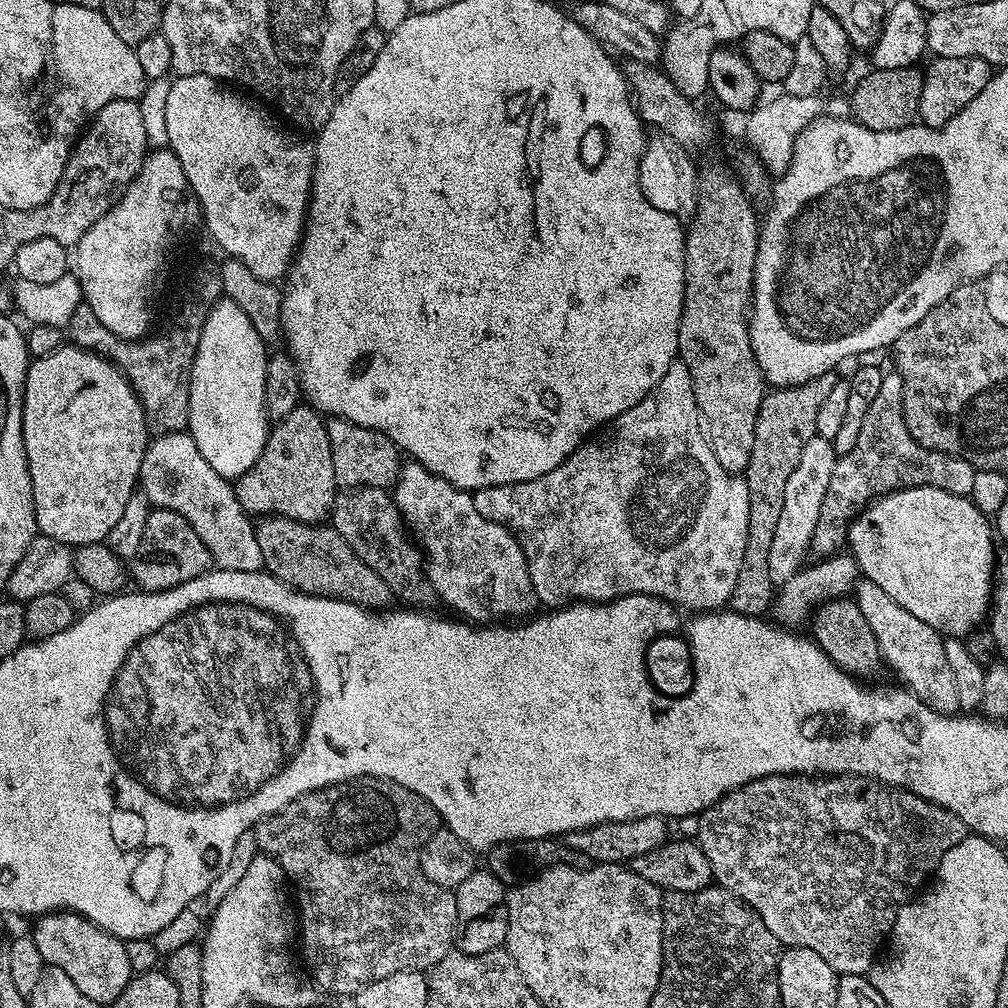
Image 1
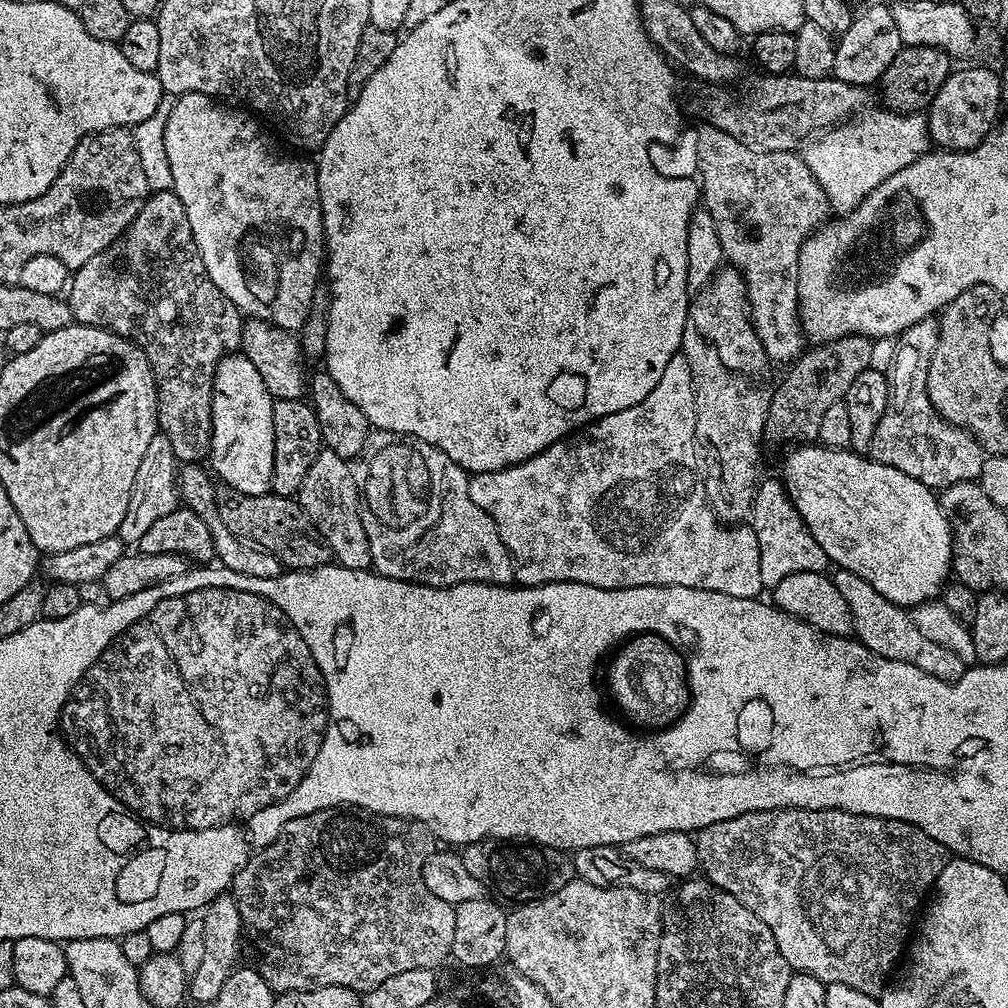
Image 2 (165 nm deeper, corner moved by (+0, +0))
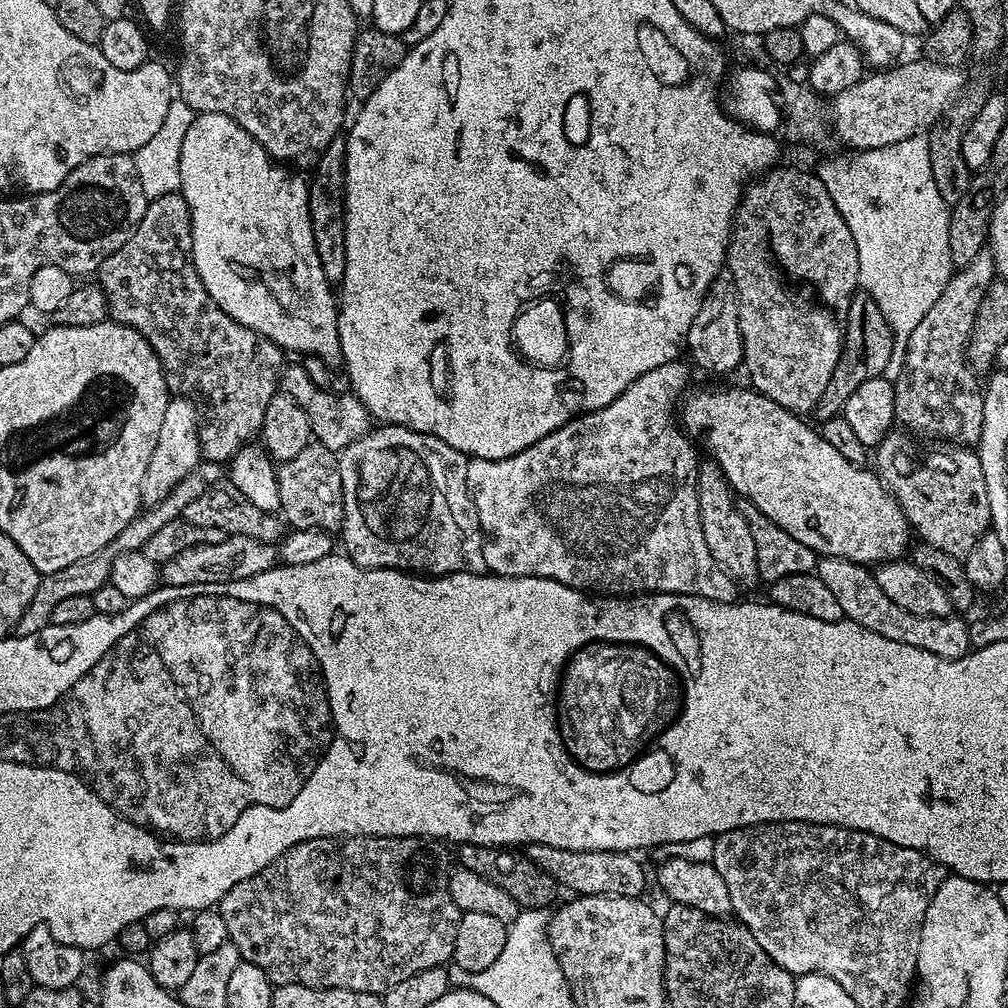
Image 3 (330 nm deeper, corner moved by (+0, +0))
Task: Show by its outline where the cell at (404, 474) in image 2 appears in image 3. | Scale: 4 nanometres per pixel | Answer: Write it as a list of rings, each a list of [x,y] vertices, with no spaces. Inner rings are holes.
[[[384,424],[373,427],[358,442],[350,442],[338,453],[340,461],[340,473],[342,474],[342,494],[344,495],[344,548],[349,560],[360,568],[394,568],[398,572],[409,574],[423,574],[425,577],[449,576],[455,572],[488,572],[486,557],[482,555],[484,545],[484,531],[480,529],[478,522],[478,510],[472,501],[472,495],[466,482],[466,470],[468,469],[469,457],[463,456],[458,450],[446,446],[437,436],[427,432],[416,432],[413,428],[403,428],[397,424]]]

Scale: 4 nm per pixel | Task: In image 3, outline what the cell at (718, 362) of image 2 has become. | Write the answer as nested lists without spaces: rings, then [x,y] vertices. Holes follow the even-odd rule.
[[[715,462],[707,463],[701,463],[696,473],[700,521],[706,546],[710,546],[710,554],[714,554],[714,562],[718,562],[718,566],[730,579],[736,581],[741,589],[752,588],[760,580],[754,534],[750,534],[750,526],[740,513],[737,497],[728,485],[722,470]]]

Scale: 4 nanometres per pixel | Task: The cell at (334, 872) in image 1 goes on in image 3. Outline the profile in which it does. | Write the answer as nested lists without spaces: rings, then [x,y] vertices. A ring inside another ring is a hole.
[[[327,836],[326,838],[314,838],[313,840],[304,840],[301,844],[295,844],[290,850],[286,850],[274,862],[270,862],[270,866],[266,866],[262,870],[258,870],[258,874],[254,874],[250,878],[246,878],[242,882],[238,882],[238,886],[234,886],[221,898],[218,911],[222,914],[222,922],[226,922],[226,930],[228,931],[228,939],[237,946],[240,952],[241,960],[248,960],[254,966],[258,966],[269,976],[273,985],[282,984],[301,984],[302,986],[310,986],[311,988],[345,988],[346,990],[354,990],[355,992],[375,992],[383,994],[389,992],[394,986],[398,986],[398,982],[403,982],[405,978],[410,978],[414,974],[419,974],[421,970],[430,970],[431,968],[439,968],[447,965],[452,960],[454,954],[454,938],[458,938],[458,922],[462,915],[458,906],[454,906],[454,902],[448,893],[448,874],[450,871],[450,863],[448,864],[448,852],[443,843],[438,840],[431,839],[427,836]]]

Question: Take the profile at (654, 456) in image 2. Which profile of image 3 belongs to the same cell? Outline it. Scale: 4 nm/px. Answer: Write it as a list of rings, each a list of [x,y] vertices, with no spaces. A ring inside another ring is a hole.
[[[677,358],[666,362],[666,366],[646,370],[646,374],[642,374],[642,378],[630,382],[627,390],[618,398],[614,398],[614,402],[610,402],[610,406],[593,412],[585,412],[583,416],[575,416],[573,420],[566,422],[546,438],[534,442],[534,446],[530,446],[510,458],[501,460],[469,459],[466,482],[474,506],[478,510],[480,529],[484,531],[482,555],[486,557],[486,566],[491,575],[537,576],[547,580],[557,580],[571,588],[578,588],[581,592],[606,596],[638,596],[649,592],[665,592],[666,594],[710,598],[719,604],[731,604],[737,599],[736,581],[730,579],[722,571],[718,562],[714,562],[714,554],[710,554],[710,546],[706,546],[706,538],[702,534],[698,490],[696,489],[697,445],[689,439],[683,427],[678,423],[678,405],[685,393],[689,391],[689,365],[687,363],[684,365],[682,361],[683,359]]]

